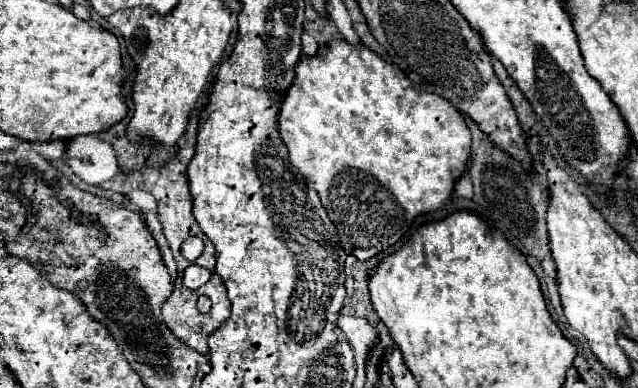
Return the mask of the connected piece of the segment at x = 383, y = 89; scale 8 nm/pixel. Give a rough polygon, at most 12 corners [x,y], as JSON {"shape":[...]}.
{"shape":[[366,45],[300,57],[290,163],[360,261],[440,209],[470,129]]}

